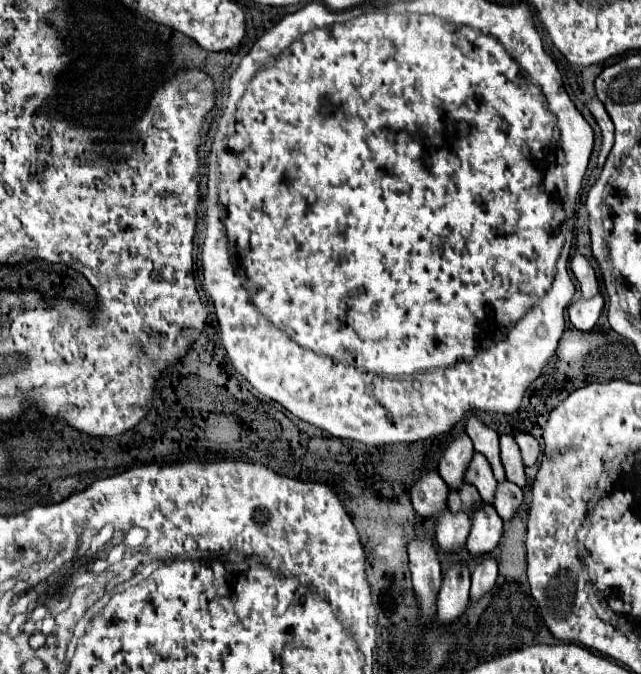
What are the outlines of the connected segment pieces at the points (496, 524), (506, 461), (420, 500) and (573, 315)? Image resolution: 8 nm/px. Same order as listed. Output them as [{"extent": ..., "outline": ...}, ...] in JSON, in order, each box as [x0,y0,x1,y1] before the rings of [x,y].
[{"extent":[466,503,502,555],"outline":[[[482,503],[480,507],[474,507],[470,511],[470,521],[472,529],[466,543],[468,551],[472,555],[482,555],[492,551],[502,537],[502,519],[496,513],[496,509],[488,503]]]},{"extent":[500,435,526,487],"outline":[[[502,435],[500,437],[500,451],[502,451],[502,465],[506,469],[506,479],[524,487],[526,485],[524,463],[522,463],[522,457],[520,457],[518,443],[514,441],[512,435]]]},{"extent":[410,469,448,517],"outline":[[[436,469],[424,471],[420,479],[412,485],[410,489],[410,499],[420,517],[436,517],[436,509],[440,505],[446,505],[446,495],[448,495],[448,485],[440,477]]]},{"extent":[568,293,604,331],"outline":[[[598,293],[592,299],[578,299],[578,301],[574,301],[568,307],[568,317],[570,317],[570,321],[572,321],[572,325],[576,329],[590,331],[596,325],[602,309],[604,309],[604,297]]]}]

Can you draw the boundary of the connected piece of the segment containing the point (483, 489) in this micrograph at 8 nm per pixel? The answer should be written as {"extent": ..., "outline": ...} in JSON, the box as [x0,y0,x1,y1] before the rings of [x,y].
{"extent":[466,453,498,503],"outline":[[[480,453],[472,455],[468,469],[466,469],[466,477],[468,477],[468,481],[472,481],[472,485],[476,485],[482,501],[492,503],[498,481],[494,479],[492,467],[488,465],[488,459],[484,455],[480,455]]]}

